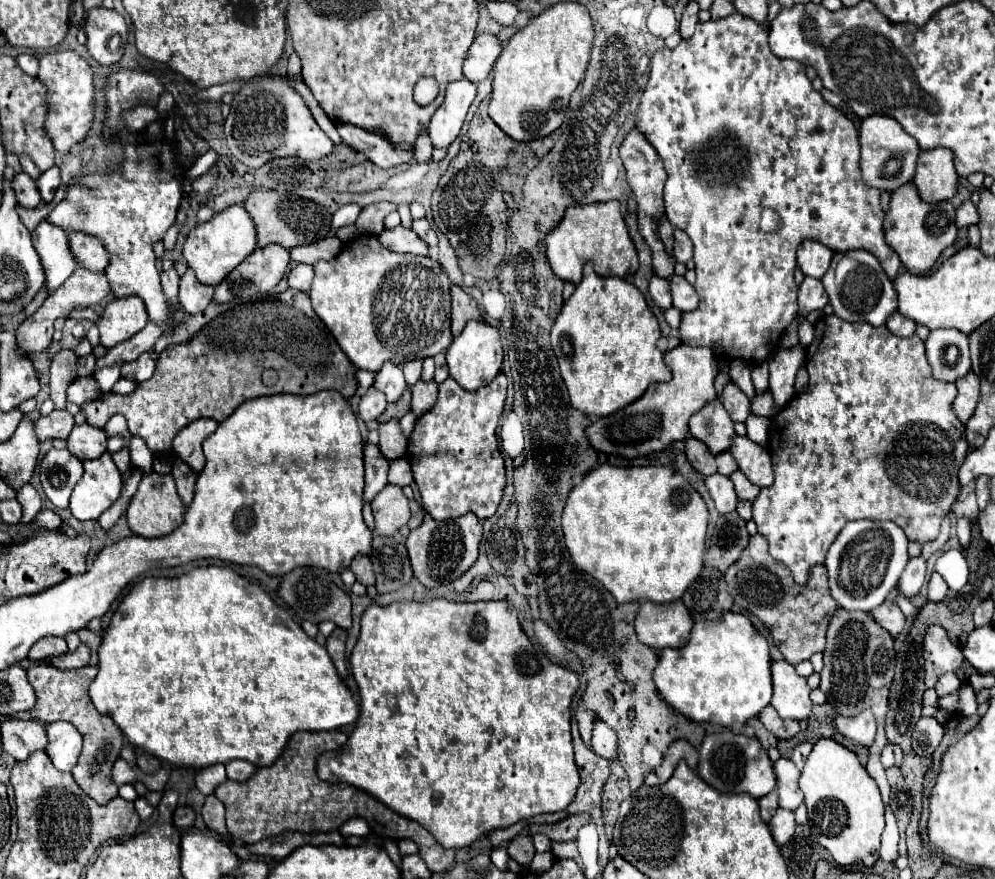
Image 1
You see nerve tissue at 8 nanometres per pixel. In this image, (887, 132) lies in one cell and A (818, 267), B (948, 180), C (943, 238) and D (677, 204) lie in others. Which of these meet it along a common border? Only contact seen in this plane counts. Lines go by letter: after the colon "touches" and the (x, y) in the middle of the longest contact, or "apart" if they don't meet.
A: apart
B: touches (915, 166)
C: touches (901, 186)
D: touches (859, 168)

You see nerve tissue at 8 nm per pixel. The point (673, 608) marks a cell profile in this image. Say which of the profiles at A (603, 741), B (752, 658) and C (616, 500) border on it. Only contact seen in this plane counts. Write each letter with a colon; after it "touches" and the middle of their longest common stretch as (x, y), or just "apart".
A: apart
B: touches (679, 647)
C: touches (660, 603)

